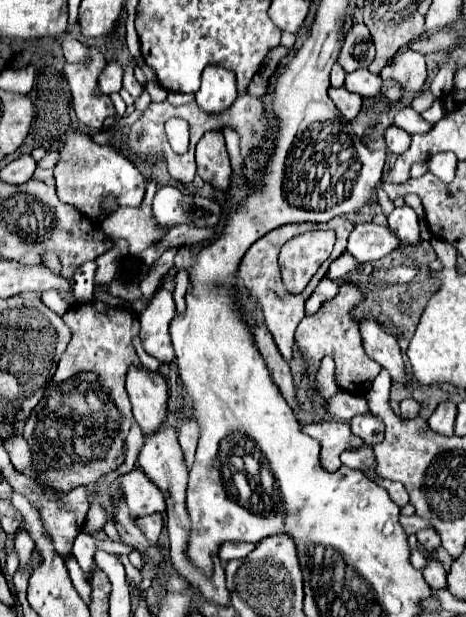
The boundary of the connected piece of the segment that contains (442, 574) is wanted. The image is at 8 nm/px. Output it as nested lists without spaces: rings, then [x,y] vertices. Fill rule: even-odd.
[[[427,553],[427,565],[423,567],[423,577],[429,583],[431,589],[445,589],[445,579],[447,579],[447,571],[443,567],[443,563],[439,559],[433,557],[433,553]]]

